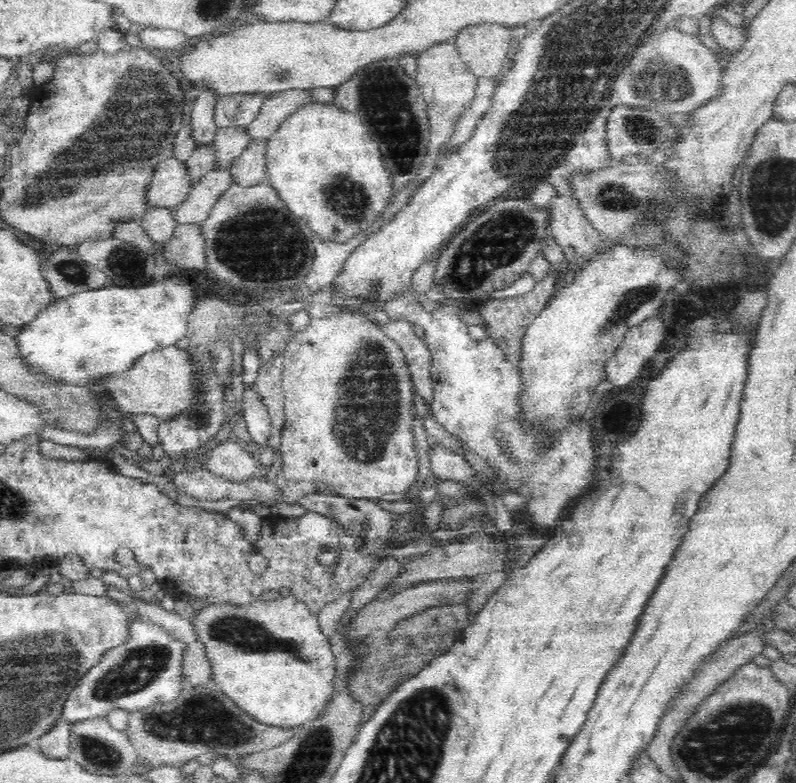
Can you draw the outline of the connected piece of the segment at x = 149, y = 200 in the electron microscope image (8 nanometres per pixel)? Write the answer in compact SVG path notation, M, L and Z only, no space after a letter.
M170 157L162 160L152 178L148 180L148 188L146 188L146 206L162 207L166 209L174 209L190 192L194 180L188 178L186 165L182 161Z

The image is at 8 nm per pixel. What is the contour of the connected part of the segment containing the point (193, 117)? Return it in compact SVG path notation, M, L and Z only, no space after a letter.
M200 90L196 94L188 124L190 125L190 135L196 146L212 143L212 138L219 129L214 123L214 106L216 106L218 98L219 96L212 94L212 91Z

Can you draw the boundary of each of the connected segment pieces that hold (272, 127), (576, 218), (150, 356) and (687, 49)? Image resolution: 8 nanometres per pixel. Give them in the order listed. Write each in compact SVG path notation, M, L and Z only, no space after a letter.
M292 89L268 96L256 114L256 118L245 127L246 135L250 140L267 139L276 132L280 122L290 113L296 112L300 104L311 102L311 90Z
M556 193L547 208L548 234L563 248L571 266L581 266L603 245L600 233L586 219L574 197Z
M176 345L156 348L134 360L124 372L106 374L101 377L114 406L130 415L152 414L162 421L176 417L192 400L196 387L192 387L192 365L188 362L188 351Z
M666 25L664 28L666 30L662 30L662 32L652 30L650 34L646 34L642 44L624 58L622 66L630 68L630 70L618 70L616 78L612 80L612 94L616 94L620 98L622 105L651 109L665 116L692 112L692 109L700 108L709 97L716 96L716 90L720 88L724 66L717 61L714 51L700 41L698 35L682 32L672 26Z

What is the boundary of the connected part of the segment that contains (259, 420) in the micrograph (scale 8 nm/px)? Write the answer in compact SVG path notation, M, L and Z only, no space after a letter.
M244 384L242 407L251 440L259 447L267 447L272 433L272 417L269 416L267 406L260 401L259 392L254 384Z

